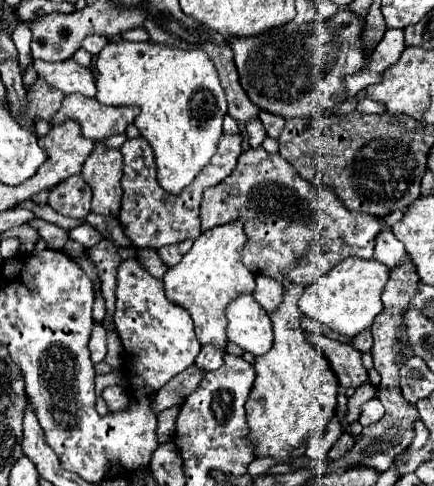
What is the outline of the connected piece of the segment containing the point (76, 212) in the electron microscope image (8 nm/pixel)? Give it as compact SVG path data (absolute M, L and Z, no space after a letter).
M74 175L58 183L48 197L48 205L54 211L74 219L84 219L90 213L90 201L92 189L86 185L86 181L82 181L82 175Z

